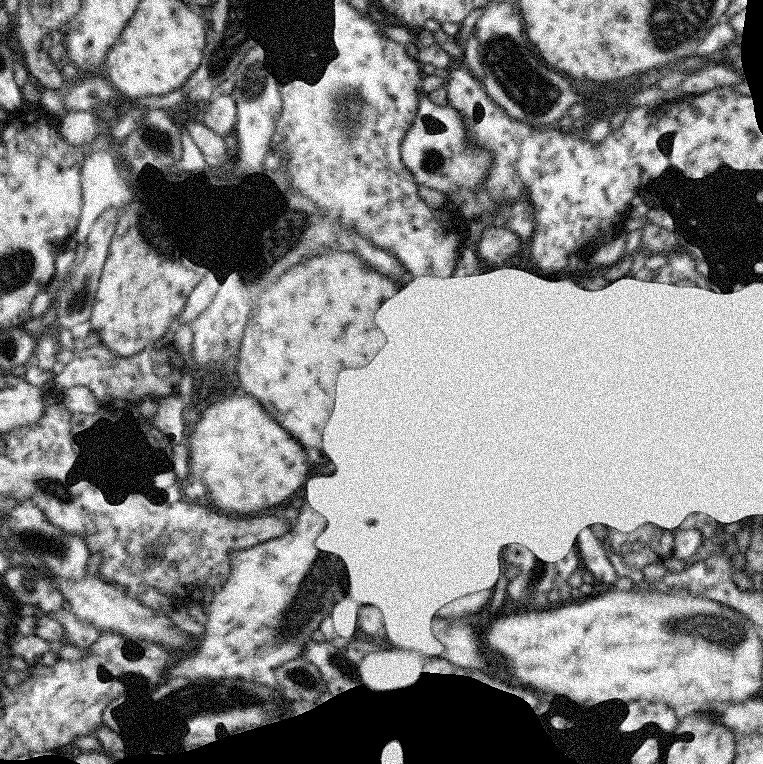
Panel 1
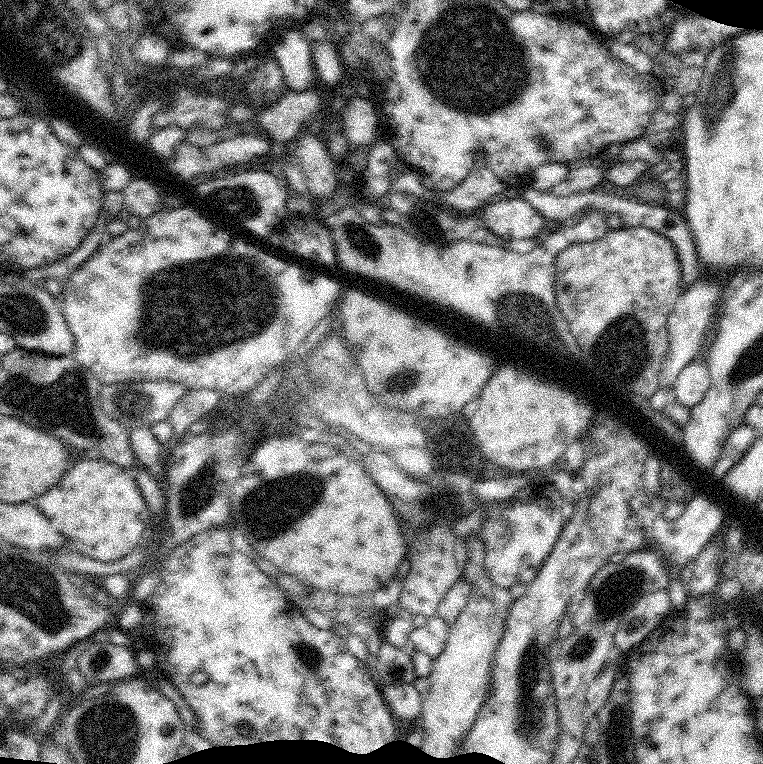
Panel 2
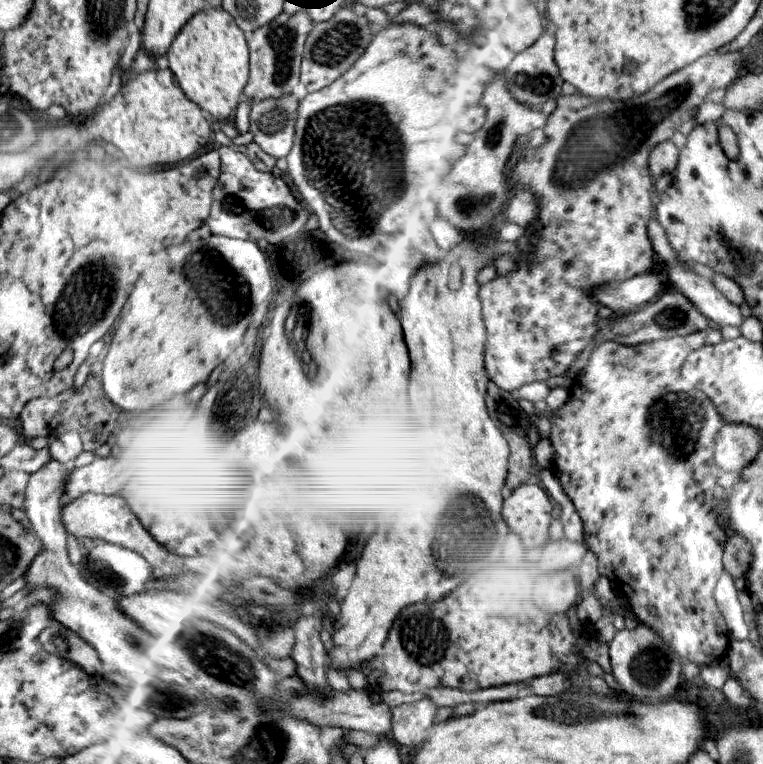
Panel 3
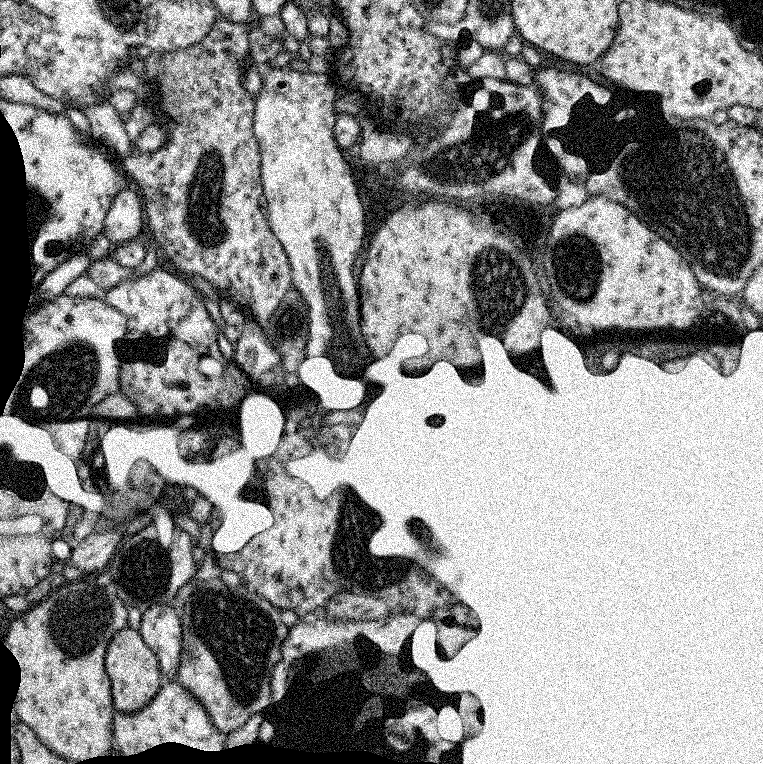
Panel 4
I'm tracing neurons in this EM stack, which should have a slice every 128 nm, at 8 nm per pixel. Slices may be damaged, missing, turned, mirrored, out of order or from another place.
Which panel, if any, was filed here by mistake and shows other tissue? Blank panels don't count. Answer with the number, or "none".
none

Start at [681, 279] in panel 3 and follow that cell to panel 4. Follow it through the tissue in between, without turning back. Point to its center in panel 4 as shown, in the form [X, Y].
[124, 221]

